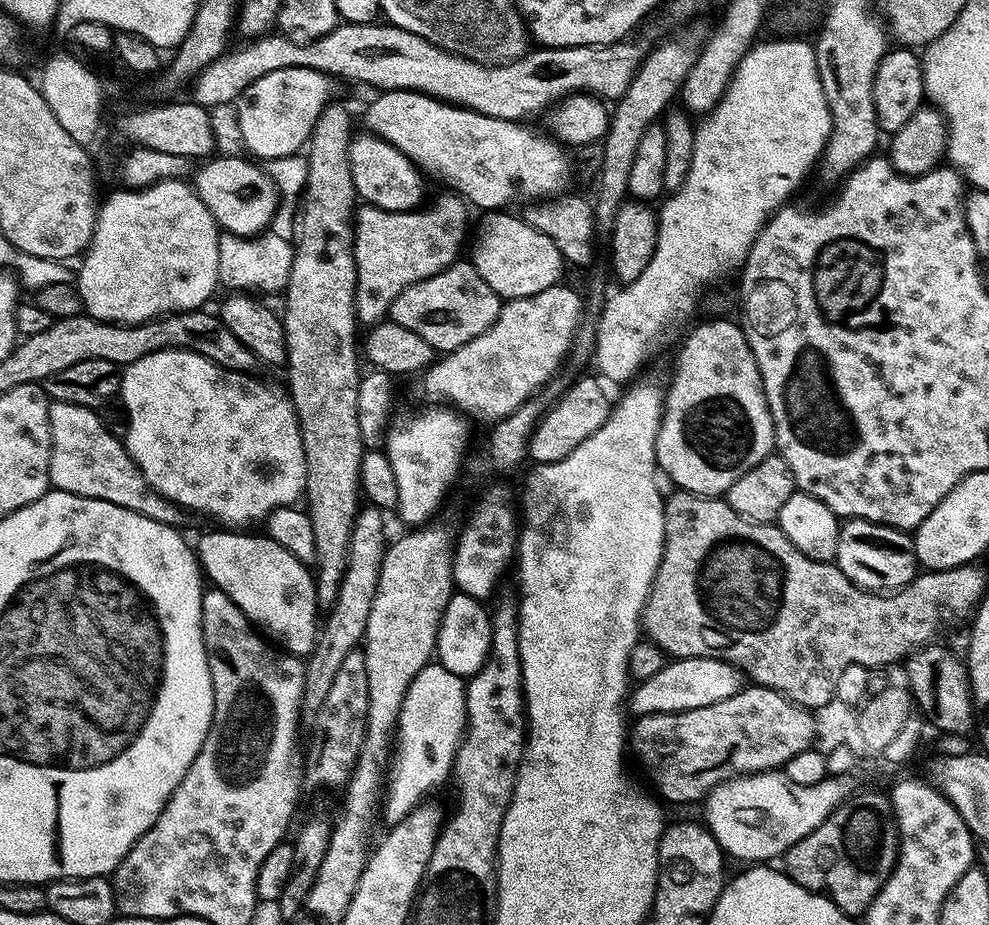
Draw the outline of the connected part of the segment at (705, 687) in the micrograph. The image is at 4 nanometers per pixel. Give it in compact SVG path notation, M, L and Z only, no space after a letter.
M675 658L667 661L665 668L657 670L653 676L648 676L640 685L630 692L630 708L636 711L637 717L650 714L666 714L667 712L685 712L698 710L698 706L714 706L714 702L722 702L730 698L742 687L742 676L737 669L725 660L710 658Z

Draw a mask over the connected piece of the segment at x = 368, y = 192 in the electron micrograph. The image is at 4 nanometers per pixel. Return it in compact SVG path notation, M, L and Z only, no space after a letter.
M355 138L348 145L348 157L357 197L365 205L391 212L415 212L425 203L425 177L412 161L387 140Z

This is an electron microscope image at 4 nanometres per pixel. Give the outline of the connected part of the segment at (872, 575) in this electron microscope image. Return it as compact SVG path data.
M847 519L841 525L834 562L859 588L881 594L904 588L920 568L913 537L907 531L864 519Z

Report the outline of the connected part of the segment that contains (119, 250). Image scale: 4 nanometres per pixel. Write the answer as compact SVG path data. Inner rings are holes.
M171 178L158 181L146 188L135 190L121 190L113 196L103 197L96 214L96 229L92 231L92 240L88 243L83 253L84 265L78 270L78 289L83 304L83 311L95 320L105 320L108 324L141 324L147 320L155 320L170 315L172 312L190 312L200 310L212 296L212 291L218 288L220 275L218 274L218 242L222 232L216 223L216 219L210 214L210 210L202 202L202 198L196 192L191 183L183 184L180 178Z

